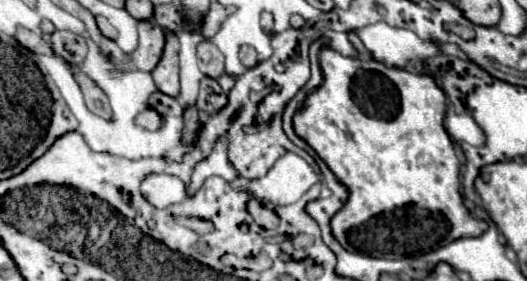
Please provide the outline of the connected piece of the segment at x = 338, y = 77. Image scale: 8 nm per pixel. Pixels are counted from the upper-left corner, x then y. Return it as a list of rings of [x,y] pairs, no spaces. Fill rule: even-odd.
[[[323,47],[319,55],[323,83],[309,93],[303,107],[293,117],[295,133],[305,139],[341,183],[349,187],[349,201],[331,219],[335,239],[347,249],[373,257],[405,257],[423,255],[431,249],[449,245],[459,237],[477,237],[489,225],[471,217],[461,197],[459,159],[455,145],[445,131],[445,91],[429,77],[429,73],[411,73],[405,69],[389,69],[369,59],[343,57],[331,47]],[[387,79],[399,93],[387,93]]]

